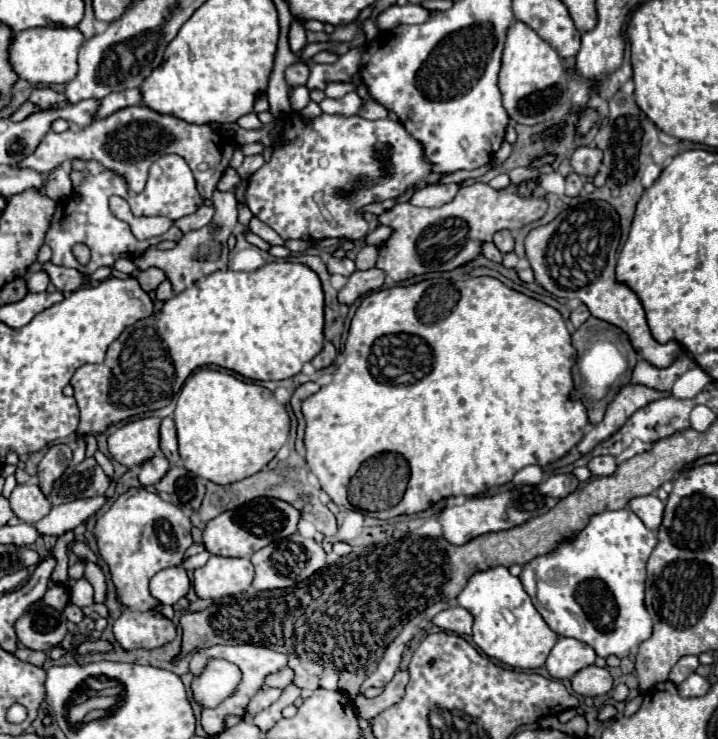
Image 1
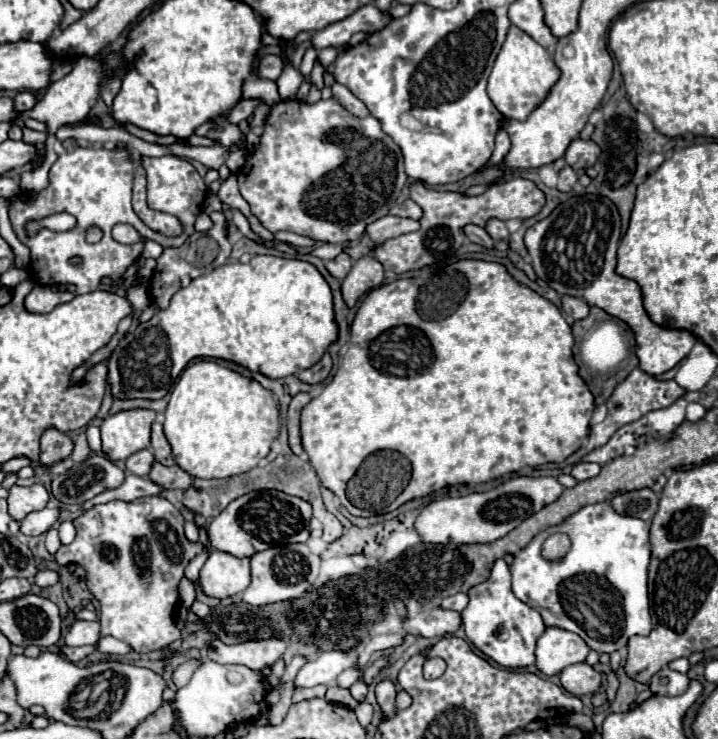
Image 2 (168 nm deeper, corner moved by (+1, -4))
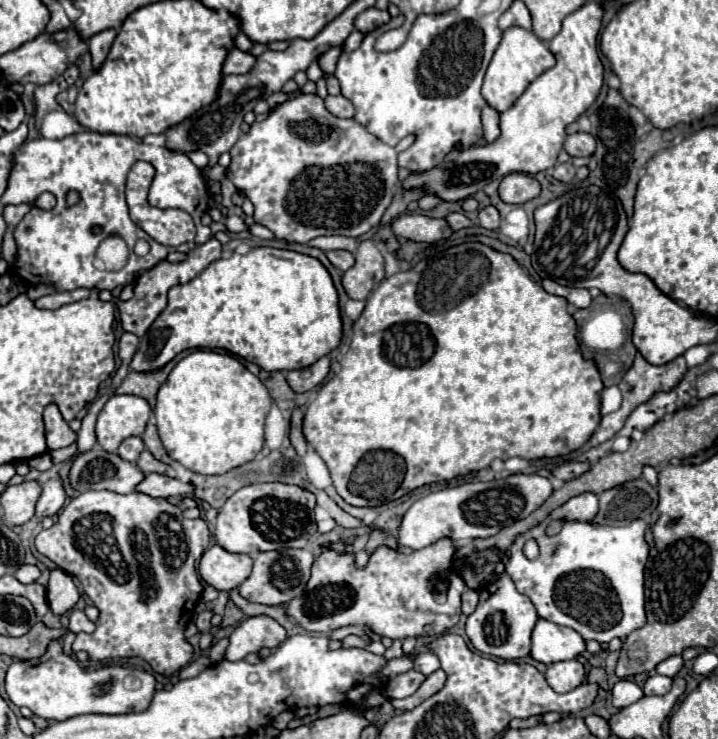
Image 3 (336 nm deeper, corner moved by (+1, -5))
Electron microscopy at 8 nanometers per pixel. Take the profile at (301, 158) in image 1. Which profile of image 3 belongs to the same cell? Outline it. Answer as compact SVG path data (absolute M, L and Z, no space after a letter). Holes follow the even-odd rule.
M300 93L272 109L264 121L254 121L246 135L240 135L238 143L230 149L232 163L226 175L228 179L232 177L236 189L252 201L254 221L268 227L276 239L308 243L320 235L360 237L372 227L378 227L382 215L390 207L398 185L396 157L412 141L414 137L406 137L398 145L390 147L356 119L334 117L318 95Z

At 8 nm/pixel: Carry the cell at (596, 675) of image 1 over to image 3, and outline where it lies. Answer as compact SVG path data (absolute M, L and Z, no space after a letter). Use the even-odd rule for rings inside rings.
M576 659L560 661L560 663L552 663L546 669L546 679L548 679L548 685L556 693L568 693L584 683L586 671L584 671L582 663Z

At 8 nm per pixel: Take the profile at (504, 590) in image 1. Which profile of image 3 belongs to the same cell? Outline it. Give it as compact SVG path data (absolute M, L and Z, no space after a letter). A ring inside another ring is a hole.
M502 571L492 583L484 585L480 591L480 603L466 621L466 635L472 641L474 649L486 655L500 657L504 661L520 661L530 655L530 635L538 623L538 613L532 601L518 593L510 575Z

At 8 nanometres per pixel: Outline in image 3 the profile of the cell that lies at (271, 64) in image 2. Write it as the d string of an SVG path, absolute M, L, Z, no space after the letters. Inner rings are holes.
M232 49L230 55L228 55L228 59L226 59L226 63L224 63L222 73L224 73L224 75L230 75L230 73L234 73L234 75L244 75L244 73L248 73L248 71L254 67L254 61L256 61L254 55L244 53L244 51L240 51L240 49Z

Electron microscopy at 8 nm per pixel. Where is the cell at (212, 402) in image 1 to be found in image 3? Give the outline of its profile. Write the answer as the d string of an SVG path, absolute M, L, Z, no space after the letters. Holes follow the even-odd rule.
M192 351L170 373L156 399L156 425L168 455L202 475L224 475L256 457L264 447L264 421L272 399L262 381L236 357Z

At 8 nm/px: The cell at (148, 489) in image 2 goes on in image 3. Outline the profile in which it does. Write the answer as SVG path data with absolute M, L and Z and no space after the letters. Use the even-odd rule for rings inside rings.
M148 473L142 483L136 487L138 493L146 493L150 497L190 497L192 487L188 483L182 483L178 479L172 479L168 475L158 475L158 473Z

